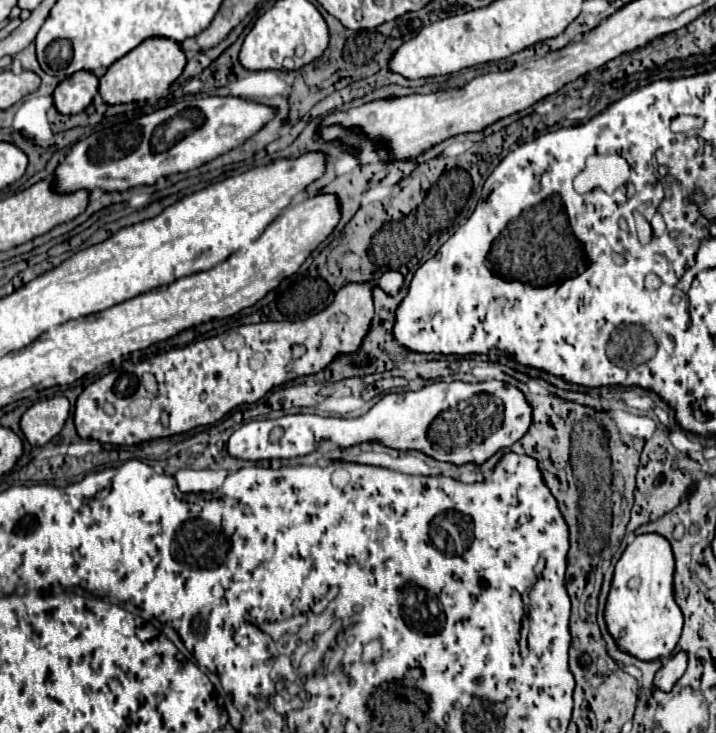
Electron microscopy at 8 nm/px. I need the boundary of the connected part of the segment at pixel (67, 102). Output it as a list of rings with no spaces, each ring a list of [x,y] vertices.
[[[76,72],[62,80],[54,90],[54,106],[60,114],[80,114],[96,96],[98,78],[90,72]]]

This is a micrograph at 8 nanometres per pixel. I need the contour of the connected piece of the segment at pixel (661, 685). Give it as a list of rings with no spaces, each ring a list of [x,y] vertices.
[[[678,652],[662,662],[662,668],[654,676],[654,688],[662,692],[670,692],[672,686],[680,680],[686,670],[686,652]]]

